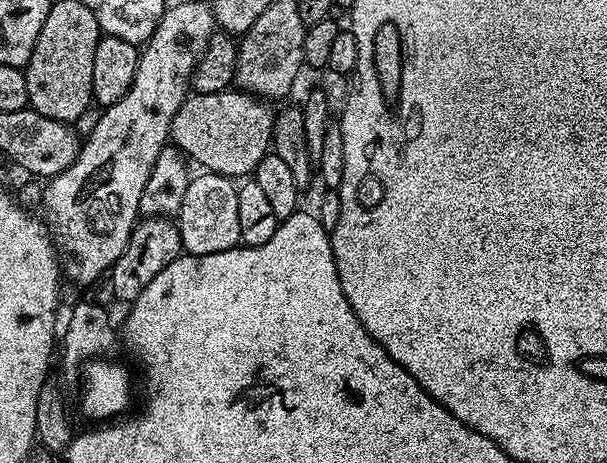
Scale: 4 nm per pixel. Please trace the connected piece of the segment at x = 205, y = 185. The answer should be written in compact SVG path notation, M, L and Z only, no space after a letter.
M204 170L199 174L201 176L193 175L189 179L182 206L174 217L176 229L180 231L181 249L189 256L218 254L240 244L237 185L216 172Z

